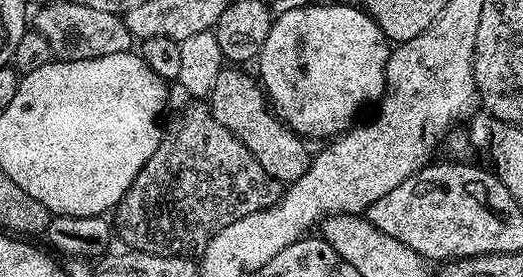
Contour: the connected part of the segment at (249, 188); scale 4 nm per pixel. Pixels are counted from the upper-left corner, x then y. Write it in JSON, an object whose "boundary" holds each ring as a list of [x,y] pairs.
{"boundary":[[[189,104],[193,106],[185,106],[173,119],[170,120],[169,126],[164,127],[163,137],[159,148],[155,148],[155,152],[151,156],[151,160],[147,160],[147,164],[139,172],[139,176],[135,176],[135,180],[131,184],[131,188],[121,197],[120,206],[116,207],[117,222],[115,218],[115,230],[121,233],[121,238],[125,241],[126,247],[134,250],[142,250],[143,252],[151,252],[155,256],[179,256],[187,258],[190,256],[200,255],[201,251],[207,248],[207,244],[219,233],[223,228],[227,228],[227,224],[235,224],[235,220],[243,220],[243,216],[251,216],[251,212],[256,210],[266,210],[268,206],[275,205],[282,193],[282,183],[275,181],[271,176],[267,176],[267,172],[263,172],[263,168],[259,164],[259,160],[255,160],[255,156],[251,156],[251,152],[247,152],[247,148],[243,148],[241,141],[231,132],[227,132],[227,128],[223,128],[223,124],[219,124],[219,120],[215,120],[215,116],[210,112],[208,105],[205,104]]]}

